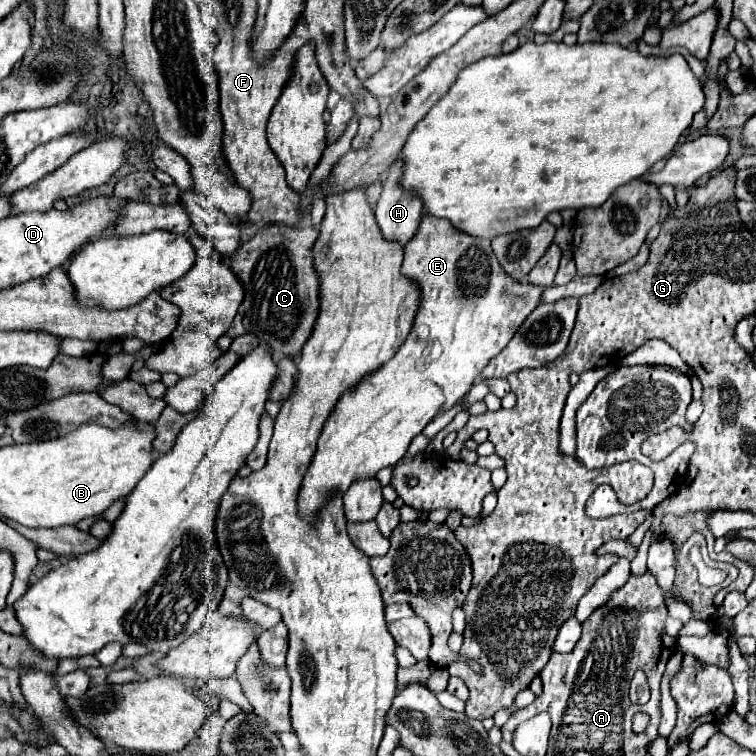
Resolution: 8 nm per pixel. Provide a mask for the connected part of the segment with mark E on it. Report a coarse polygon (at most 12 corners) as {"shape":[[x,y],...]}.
{"shape":[[429,214],[391,362],[339,402],[299,514],[395,464],[539,306],[491,240]]}

